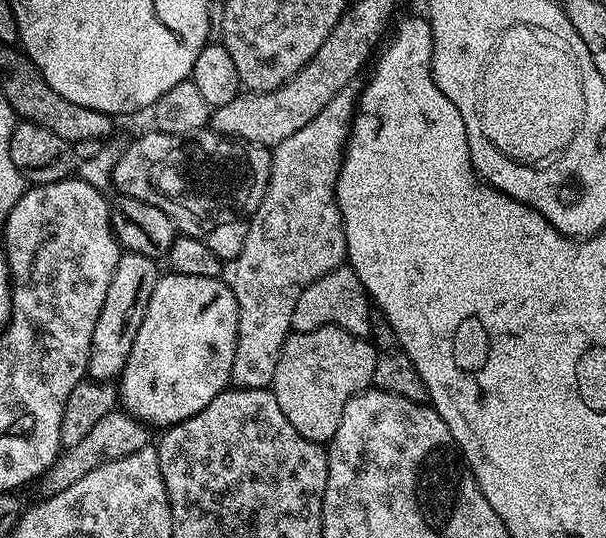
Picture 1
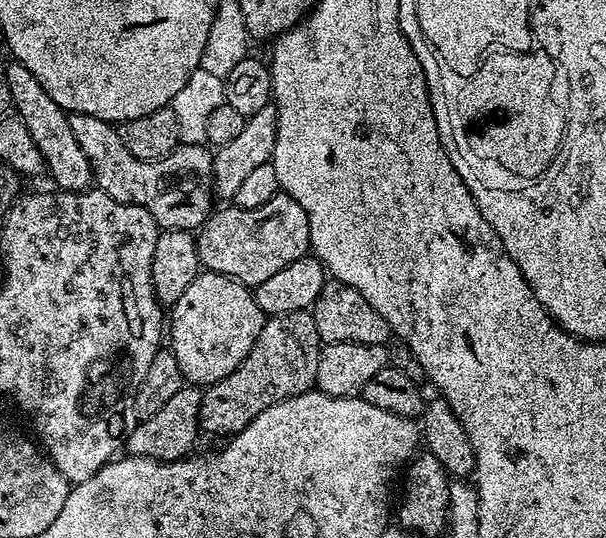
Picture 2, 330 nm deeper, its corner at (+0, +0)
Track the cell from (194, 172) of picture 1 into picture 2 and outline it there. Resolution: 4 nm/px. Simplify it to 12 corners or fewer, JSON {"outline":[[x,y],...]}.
{"outline":[[68,121],[99,191],[164,230],[212,215],[213,153],[139,160],[109,121]]}

